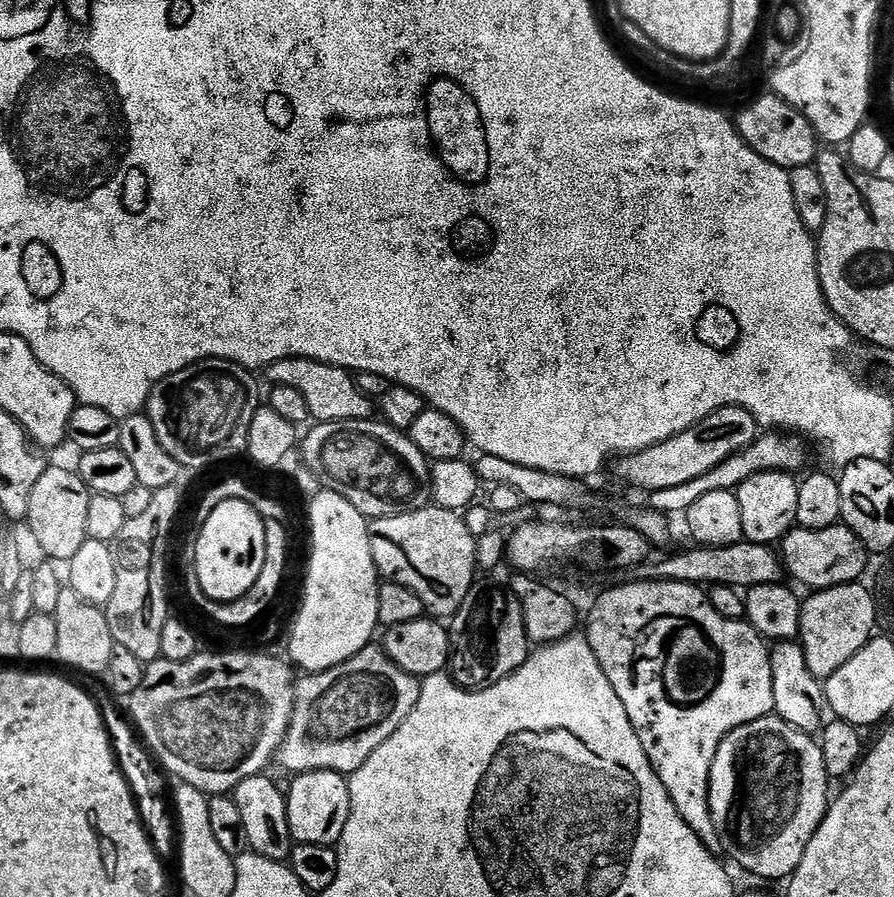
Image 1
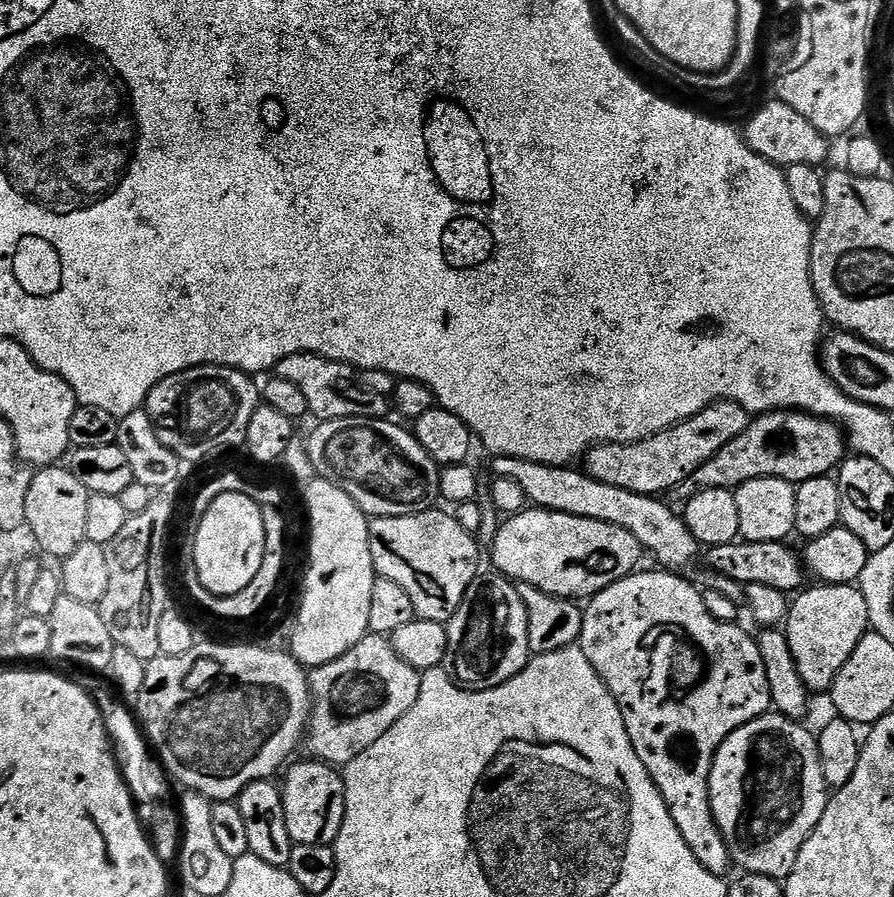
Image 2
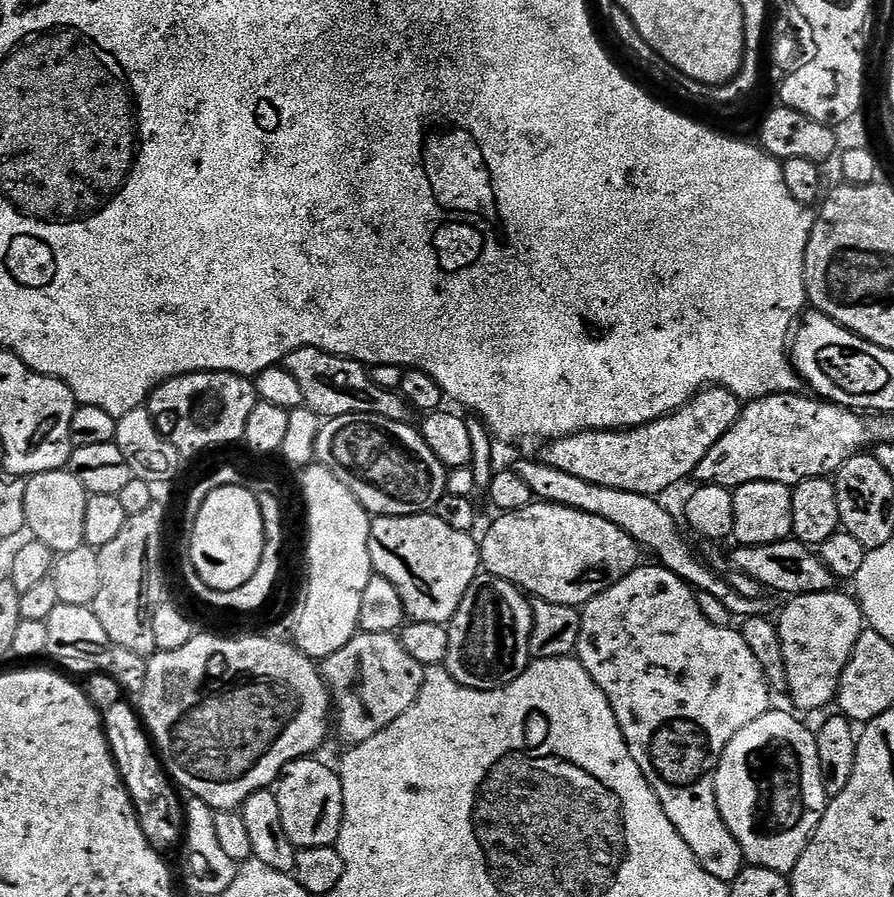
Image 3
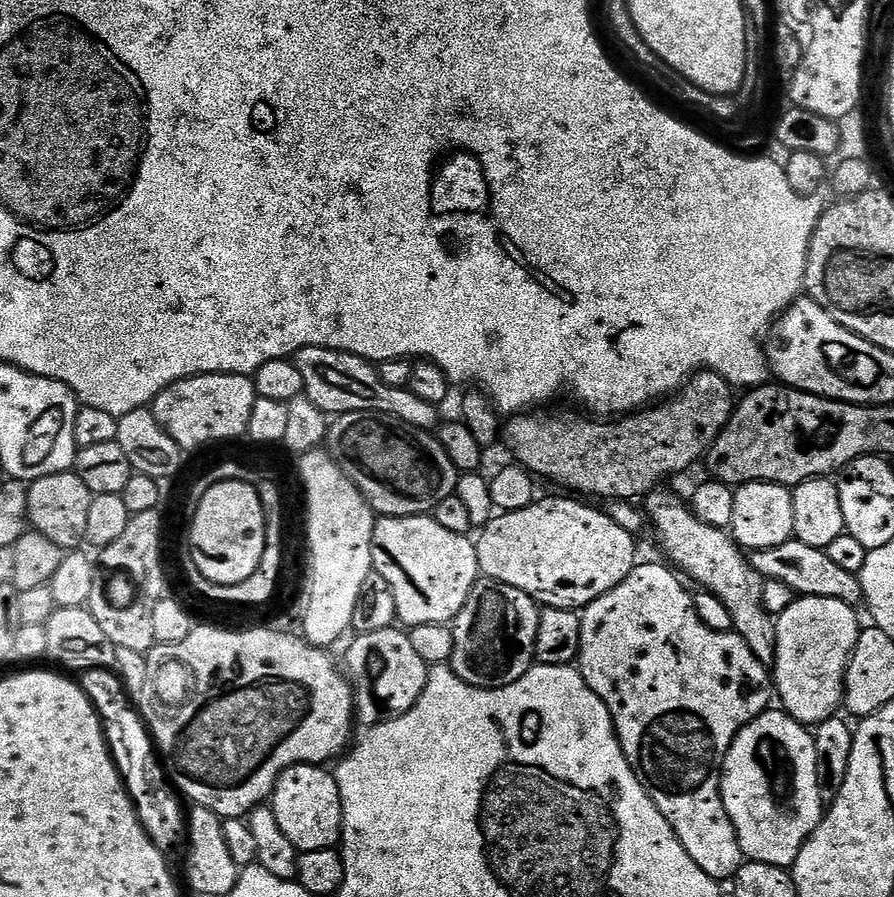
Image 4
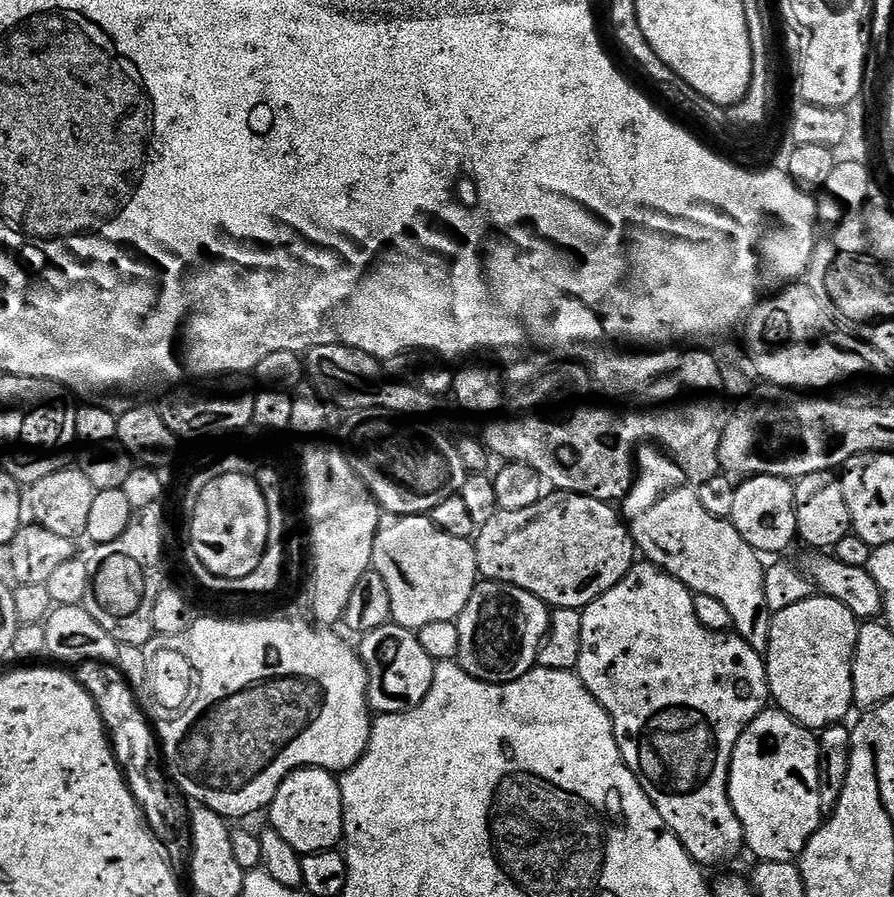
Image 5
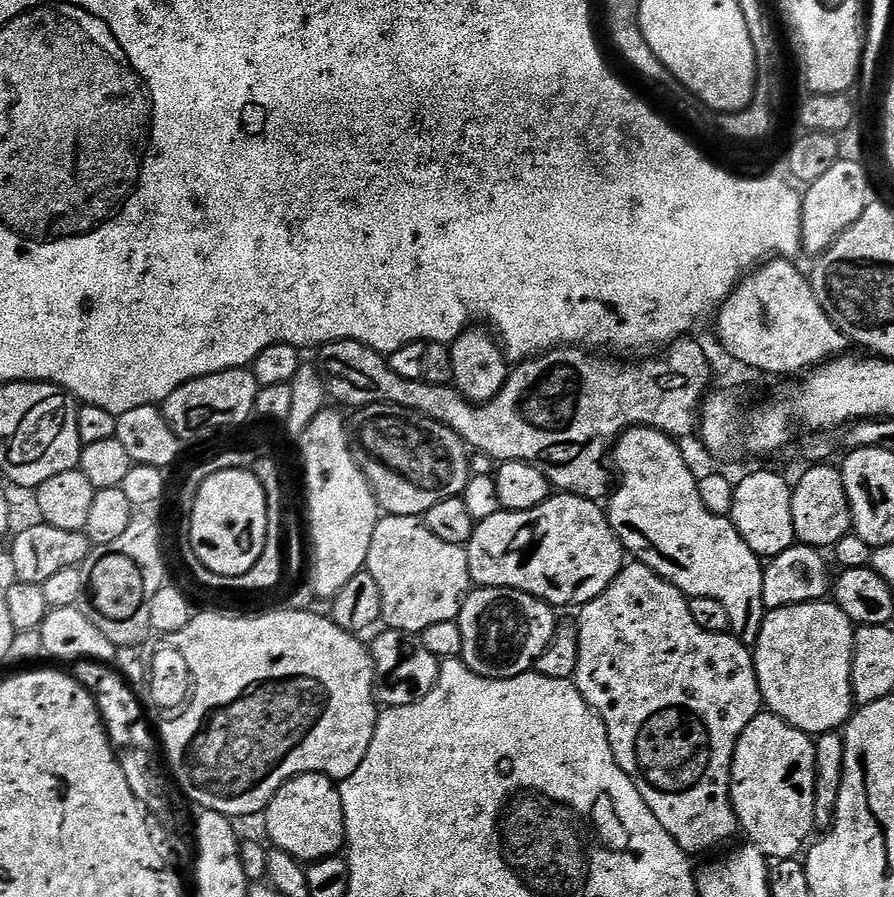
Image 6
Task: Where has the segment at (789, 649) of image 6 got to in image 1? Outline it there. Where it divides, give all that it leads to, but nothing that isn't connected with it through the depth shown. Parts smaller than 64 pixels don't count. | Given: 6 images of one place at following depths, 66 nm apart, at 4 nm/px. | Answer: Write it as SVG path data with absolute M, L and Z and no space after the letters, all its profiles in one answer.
M863 583L839 584L833 588L821 588L813 591L809 600L805 599L800 605L800 635L798 642L806 654L806 666L810 666L810 674L814 674L816 679L823 682L827 680L834 670L839 670L841 666L846 666L866 642L870 642L876 628L876 600L872 597L872 592L868 588L863 588Z

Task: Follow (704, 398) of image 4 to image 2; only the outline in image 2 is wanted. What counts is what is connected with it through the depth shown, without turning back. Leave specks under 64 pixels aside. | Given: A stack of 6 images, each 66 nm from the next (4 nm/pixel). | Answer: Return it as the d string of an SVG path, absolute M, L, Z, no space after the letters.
M717 400L709 408L694 414L681 424L675 424L665 432L659 432L645 440L635 440L632 444L598 444L595 448L588 449L582 464L588 475L598 482L606 482L606 486L622 486L622 490L630 490L634 494L659 497L664 494L660 492L671 493L682 482L686 482L686 478L690 478L701 466L710 462L710 458L714 458L714 454L718 454L722 446L734 442L734 438L738 438L738 434L742 434L749 423L750 413L741 404L736 404L733 400Z

